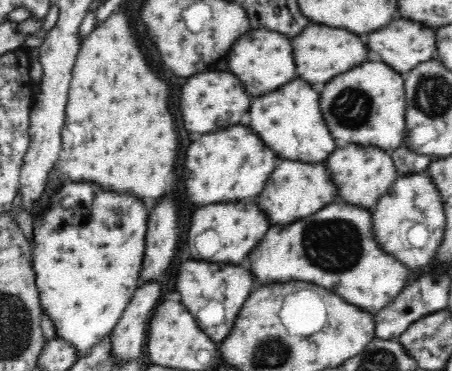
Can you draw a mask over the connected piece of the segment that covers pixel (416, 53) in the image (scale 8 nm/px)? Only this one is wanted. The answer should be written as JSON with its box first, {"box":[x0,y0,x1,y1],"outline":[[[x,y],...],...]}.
{"box":[368,19,436,73],"outline":[[[398,19],[368,35],[370,49],[378,51],[382,59],[396,71],[404,73],[424,63],[436,53],[436,29],[420,21]]]}

